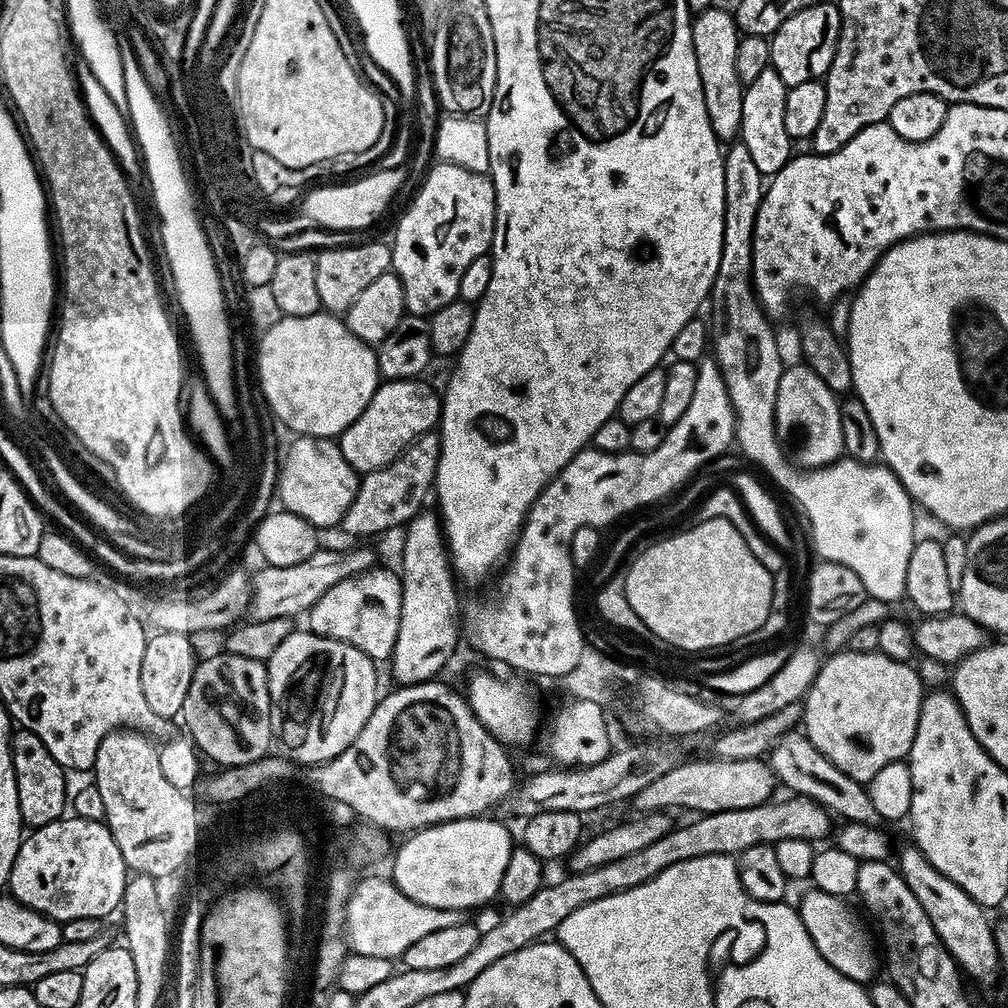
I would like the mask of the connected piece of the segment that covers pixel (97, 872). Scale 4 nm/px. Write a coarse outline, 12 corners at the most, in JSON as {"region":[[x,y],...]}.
{"region":[[108,825],[21,839],[7,887],[51,920],[100,920],[129,877]]}

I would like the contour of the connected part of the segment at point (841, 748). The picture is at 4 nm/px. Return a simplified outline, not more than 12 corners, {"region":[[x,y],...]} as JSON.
{"region":[[841,650],[802,731],[867,782],[907,757],[926,687],[911,663]]}

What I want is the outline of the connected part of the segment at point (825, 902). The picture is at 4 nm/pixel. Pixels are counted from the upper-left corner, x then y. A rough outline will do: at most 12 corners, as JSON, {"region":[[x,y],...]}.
{"region":[[809,890],[798,903],[818,954],[868,984],[878,950],[843,896]]}

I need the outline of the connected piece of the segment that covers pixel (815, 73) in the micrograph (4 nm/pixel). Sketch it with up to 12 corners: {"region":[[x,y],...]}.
{"region":[[821,2],[770,37],[771,67],[789,88],[828,75],[840,9]]}

